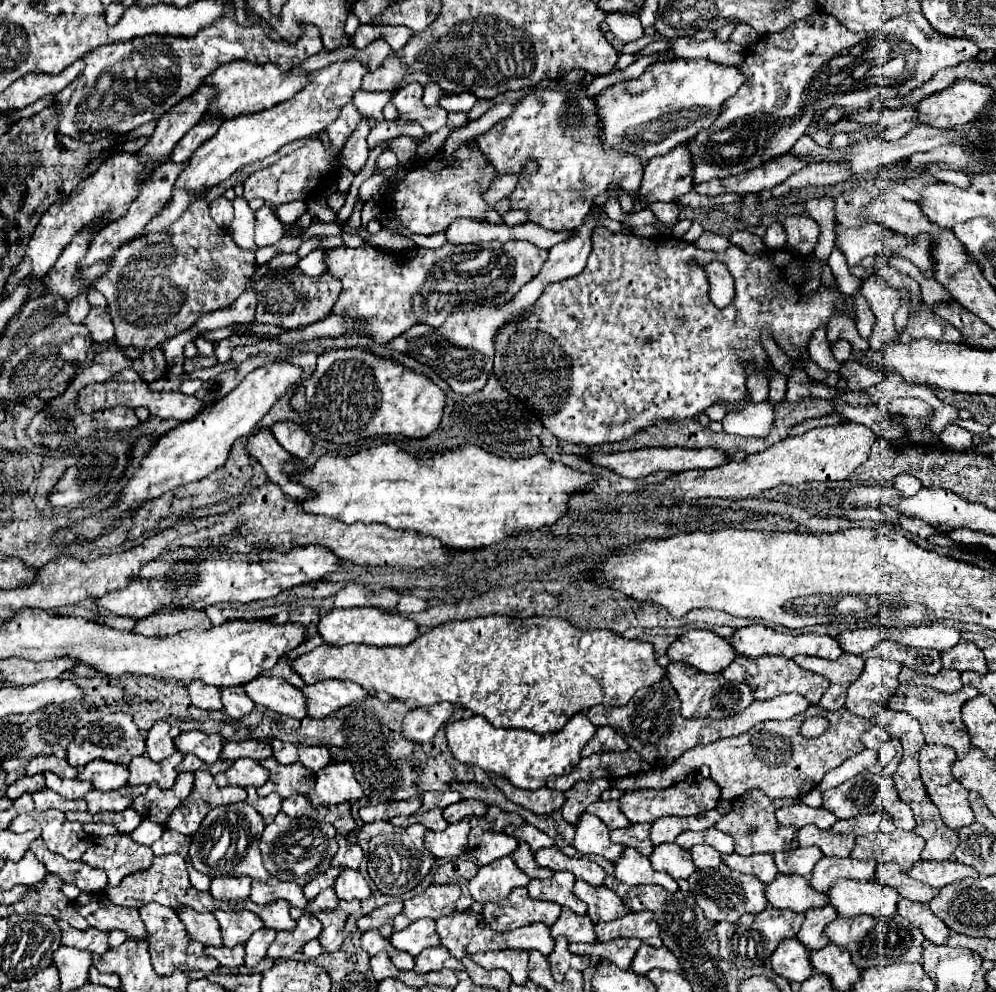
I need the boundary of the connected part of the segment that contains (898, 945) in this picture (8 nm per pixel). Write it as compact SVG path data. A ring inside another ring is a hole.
M898 913L892 917L854 917L854 919L834 919L828 929L826 935L832 943L842 945L850 951L852 961L856 967L868 969L874 965L890 965L890 963L898 963L898 961L906 961L906 963L914 963L922 959L922 941L924 935L920 933L920 929L912 927L908 919L900 917Z

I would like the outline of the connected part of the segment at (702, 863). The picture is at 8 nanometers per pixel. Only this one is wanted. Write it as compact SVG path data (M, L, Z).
M696 845L692 851L692 861L698 869L706 869L706 867L718 867L722 863L720 853L708 845Z

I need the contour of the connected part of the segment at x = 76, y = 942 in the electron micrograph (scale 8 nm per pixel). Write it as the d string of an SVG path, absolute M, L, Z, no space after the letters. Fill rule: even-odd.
M58 921L58 925L62 929L62 945L86 949L90 953L100 953L100 955L110 949L108 947L108 933L104 933L100 929L88 927L86 931L78 931L78 929L72 929L66 921Z

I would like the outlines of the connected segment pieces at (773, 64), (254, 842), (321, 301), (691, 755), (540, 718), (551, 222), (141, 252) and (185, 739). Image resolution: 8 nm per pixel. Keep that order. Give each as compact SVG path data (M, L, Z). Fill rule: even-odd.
M818 11L814 17L796 21L788 25L788 29L768 35L748 49L746 61L740 67L742 73L748 75L746 85L742 85L740 91L726 101L714 125L706 131L700 131L688 143L694 161L694 183L710 181L714 177L730 177L736 169L748 171L756 165L770 161L772 157L788 153L794 143L804 135L816 111L840 105L844 113L856 113L858 109L868 107L870 101L878 95L886 99L906 95L908 91L932 79L934 73L942 67L954 67L960 61L976 59L978 53L980 49L972 41L944 37L942 33L936 33L922 13L904 13L900 17L894 17L892 21L884 23L884 27L876 33L850 33L836 17L824 11ZM732 127L732 135L722 135L722 131L728 131Z
M232 803L220 805L212 809L196 835L192 837L190 845L190 861L196 871L208 877L242 877L248 875L258 881L266 881L270 875L262 865L262 855L258 849L258 841L264 831L264 821L256 809L246 803Z
M294 267L292 271L272 269L264 279L258 279L256 291L258 291L258 307L254 315L256 323L276 325L292 331L328 317L332 313L332 305L336 303L342 291L342 283L330 273L324 273L322 277L312 279L312 277L306 277L298 267Z
M811 704L802 715L796 715L792 719L762 721L760 725L754 725L748 733L742 733L738 737L720 739L720 741L714 741L712 745L698 745L682 753L672 765L666 765L662 769L650 769L650 771L630 775L630 777L618 777L612 781L612 789L602 793L602 799L620 799L624 791L670 787L674 783L680 783L686 775L698 772L702 765L710 767L712 771L710 777L716 781L716 785L720 785L722 801L734 801L736 797L742 797L750 789L760 789L764 795L772 799L802 797L808 791L812 791L830 769L842 765L852 755L858 755L860 751L864 751L860 735L868 731L870 727L872 727L872 721L856 717L848 709L827 711L818 704ZM814 715L824 716L829 720L830 726L820 737L808 739L800 735L800 725L802 721Z
M492 615L492 617L480 617L480 619L468 619L468 621L450 621L444 625L434 627L432 631L420 635L416 641L412 641L406 647L372 647L372 645L344 645L344 647L334 647L334 645L320 645L316 649L312 649L310 653L304 653L300 657L296 657L292 661L292 669L294 673L298 673L302 677L302 681L306 685L314 685L318 681L324 679L340 679L340 681L354 681L358 685L362 685L366 691L370 693L378 693L384 691L400 701L416 701L418 707L430 707L442 701L448 701L452 705L460 705L464 709L472 709L476 715L486 717L494 727L516 727L516 729L528 729L534 733L554 733L558 729L562 729L566 725L566 721L580 713L580 711L588 711L594 705L624 705L628 703L634 693L642 687L648 687L652 683L658 683L666 671L656 663L654 659L654 649L650 643L642 643L642 641L634 641L634 639L624 639L614 631L608 629L600 629L600 631L582 631L572 627L568 621L564 619L552 619L552 617L532 617L532 619L514 619L514 617L500 617L500 615Z
M586 75L578 91L536 87L514 105L510 117L474 137L478 149L500 175L516 175L518 185L510 195L512 209L528 211L528 223L550 231L568 231L584 223L594 199L610 185L636 193L642 181L642 163L630 153L606 153L600 139L596 101L584 95L594 77ZM528 161L538 163L536 173L524 173Z
M198 197L170 229L162 233L142 235L124 245L110 261L110 269L92 283L92 289L100 291L108 299L110 317L116 329L116 343L120 347L154 349L158 343L190 329L200 315L230 307L244 293L246 283L250 281L254 271L254 253L238 247L228 229L222 229L212 221L210 203L206 201L206 197ZM160 261L170 261L170 269L158 269Z
M200 731L180 733L174 739L174 745L182 753L194 753L206 763L214 763L222 751L222 737L220 735L206 735Z

